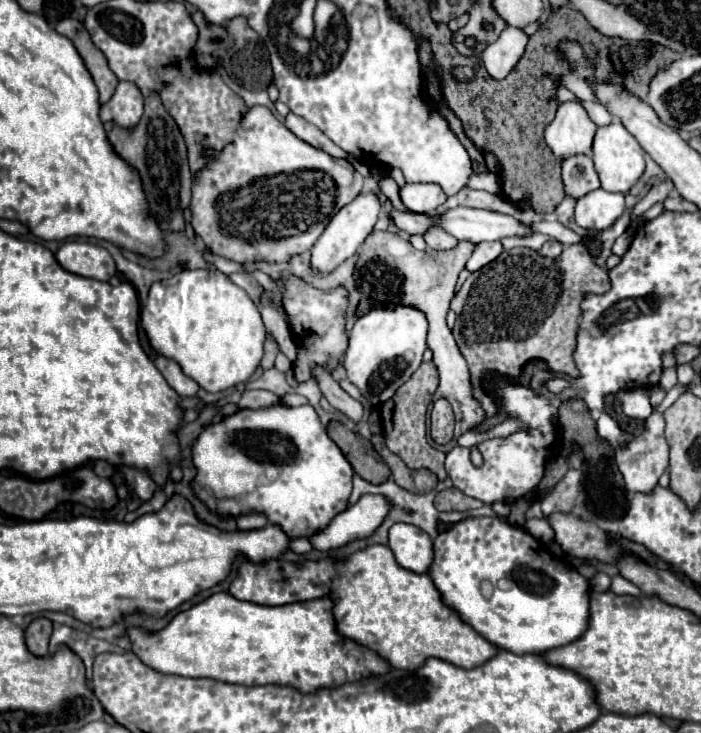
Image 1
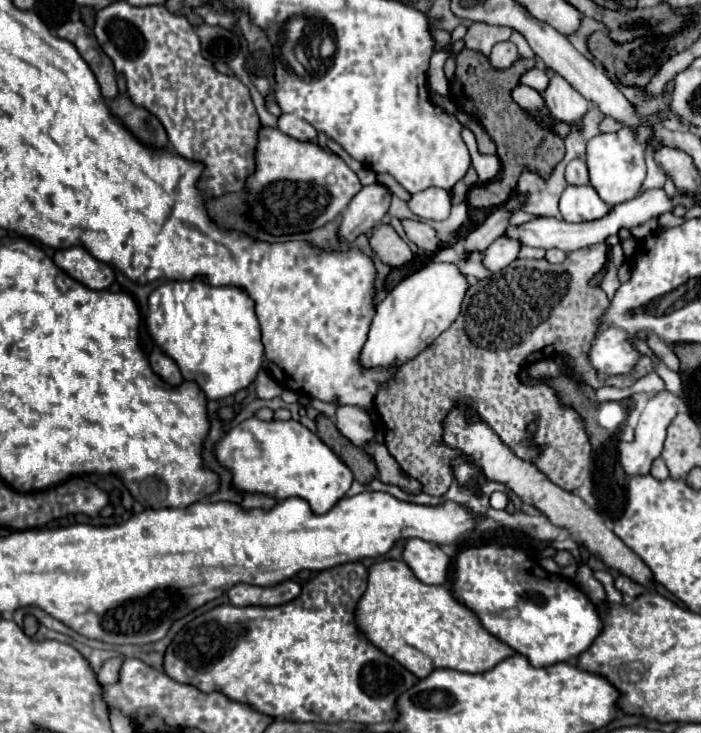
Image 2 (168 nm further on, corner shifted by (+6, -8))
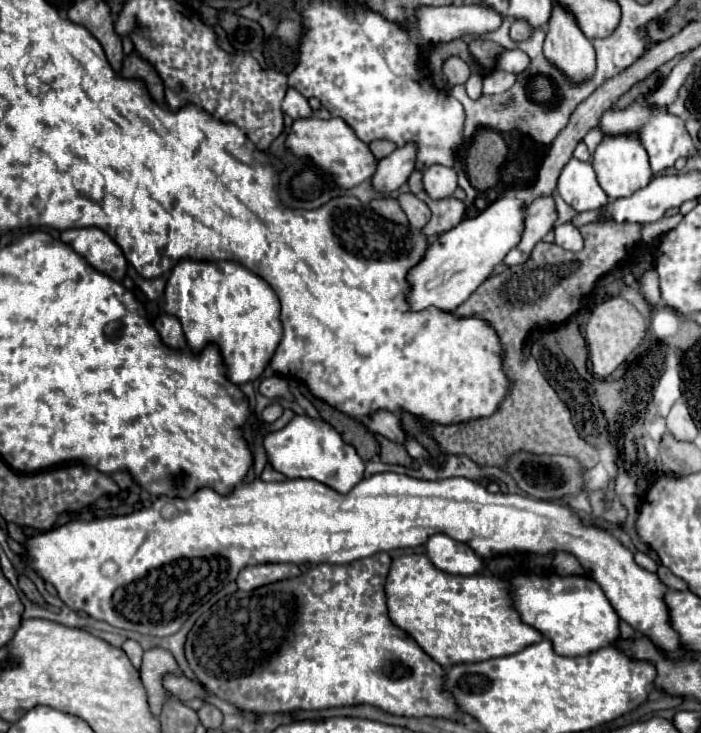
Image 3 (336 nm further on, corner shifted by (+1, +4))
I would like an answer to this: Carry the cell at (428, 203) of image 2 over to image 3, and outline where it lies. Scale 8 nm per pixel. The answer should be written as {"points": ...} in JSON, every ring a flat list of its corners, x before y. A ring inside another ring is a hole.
{"points":[[428,166,424,172,424,190,430,198,450,198,452,192,458,188,458,174,450,166]]}

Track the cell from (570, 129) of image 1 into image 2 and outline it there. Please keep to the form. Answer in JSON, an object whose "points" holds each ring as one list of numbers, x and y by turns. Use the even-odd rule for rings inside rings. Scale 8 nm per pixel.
{"points":[[557,74,551,76,551,84,549,84,549,88,543,92,543,96,545,96,547,108,551,110,551,114,553,114,557,120,569,124,571,128,577,126,577,124,581,124,583,116,585,116,587,110,589,110,587,100,585,100,579,92,575,92,575,90,573,90,561,76,557,76]]}

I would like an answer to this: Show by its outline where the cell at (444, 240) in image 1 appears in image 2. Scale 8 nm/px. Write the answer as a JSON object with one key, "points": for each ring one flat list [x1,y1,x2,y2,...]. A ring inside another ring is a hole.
{"points":[[401,220,407,238,421,248,423,252,435,252,441,246,441,240,437,236,437,232,425,224,425,222,417,222,417,220]]}

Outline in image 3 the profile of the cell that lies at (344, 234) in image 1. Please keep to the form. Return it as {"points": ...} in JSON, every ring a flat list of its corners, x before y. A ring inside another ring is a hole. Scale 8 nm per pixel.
{"points":[[408,142,378,162,378,170,372,176,372,184,380,192,394,192,414,172,414,164,416,164,416,144]]}

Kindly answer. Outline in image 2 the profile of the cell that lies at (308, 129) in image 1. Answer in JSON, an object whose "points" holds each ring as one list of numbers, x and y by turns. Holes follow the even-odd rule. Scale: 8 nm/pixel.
{"points":[[281,114,279,130,295,140,301,140,301,142,317,142,315,128,295,114]]}

